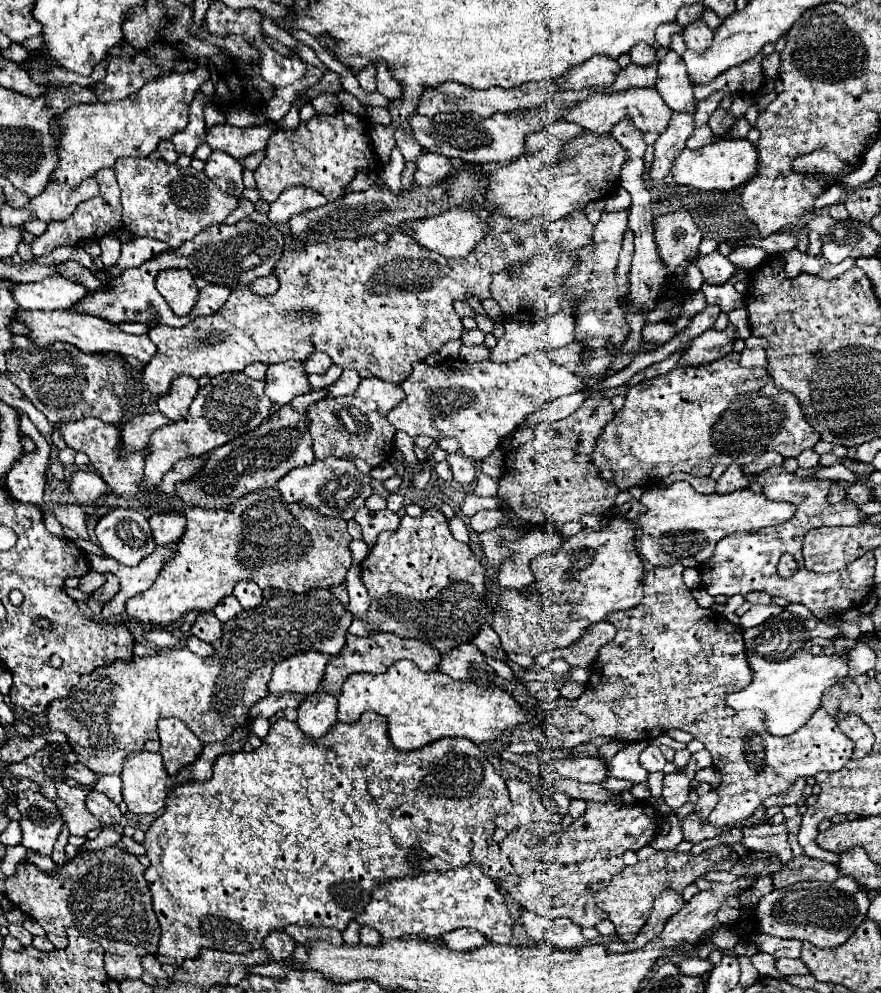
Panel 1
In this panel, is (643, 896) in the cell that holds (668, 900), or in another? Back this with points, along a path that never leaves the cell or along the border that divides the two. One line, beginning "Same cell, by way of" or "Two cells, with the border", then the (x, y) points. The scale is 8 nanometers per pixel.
Two cells, with the border (637, 935), (646, 925), (648, 918), (650, 918), (654, 900), (657, 895), (663, 892), (663, 889), (682, 893)

